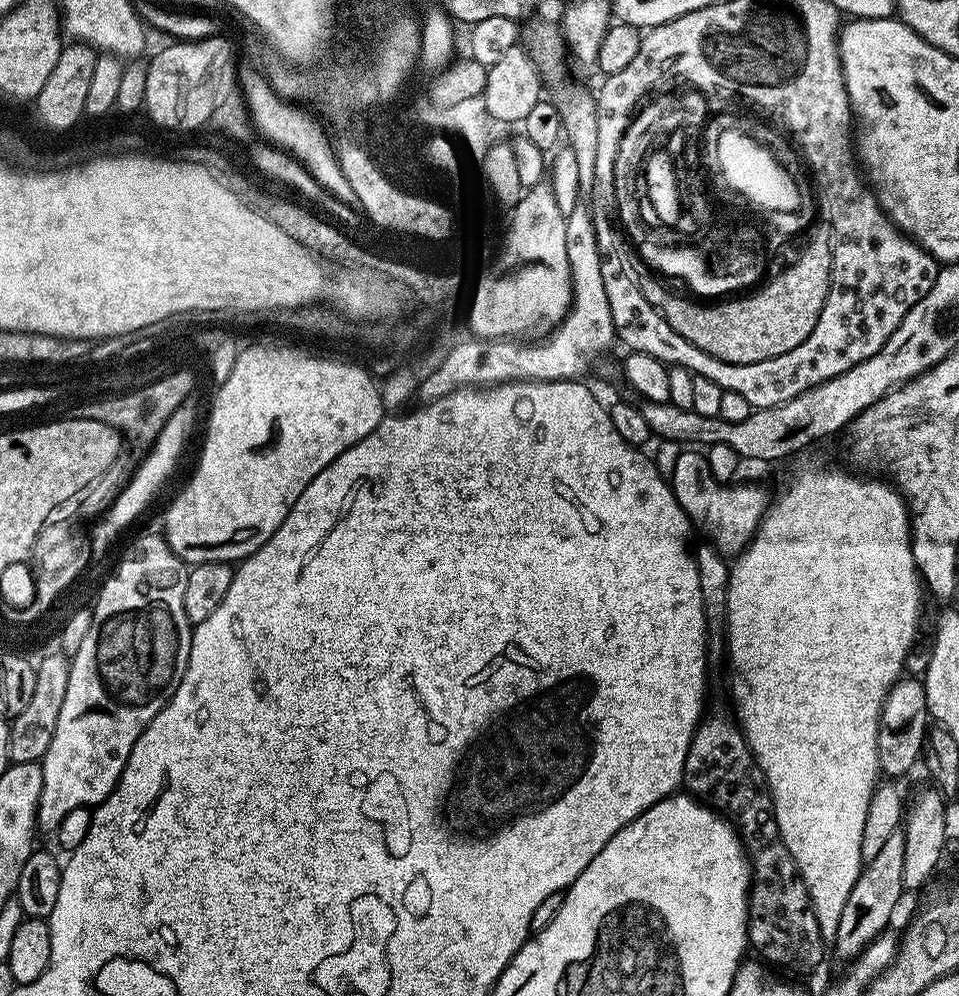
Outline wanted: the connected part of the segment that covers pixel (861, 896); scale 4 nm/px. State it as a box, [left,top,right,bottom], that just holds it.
[834,831,906,962]

